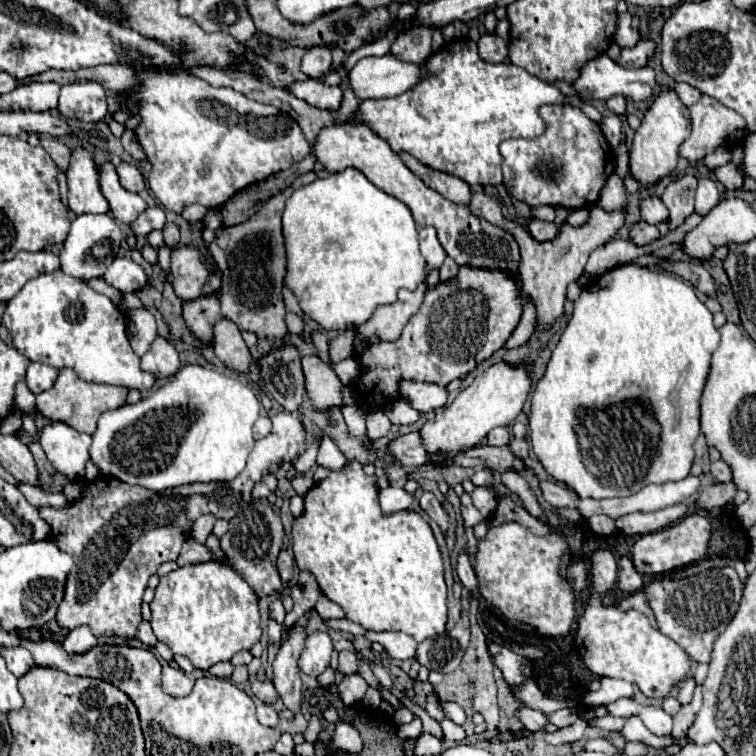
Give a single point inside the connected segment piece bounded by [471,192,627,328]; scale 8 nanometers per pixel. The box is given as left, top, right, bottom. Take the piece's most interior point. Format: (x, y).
(547, 267)

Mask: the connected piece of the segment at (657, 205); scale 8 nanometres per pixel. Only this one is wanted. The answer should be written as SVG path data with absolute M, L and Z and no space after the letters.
M647 198L641 202L641 218L649 224L659 224L669 218L669 210L659 198Z

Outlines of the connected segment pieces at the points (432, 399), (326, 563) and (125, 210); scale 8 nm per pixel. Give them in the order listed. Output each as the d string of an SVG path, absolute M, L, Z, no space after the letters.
M399 382L399 398L409 400L409 404L419 412L431 412L447 402L447 390L437 384L423 384L423 382Z
M349 462L349 466L341 472L331 472L325 480L321 480L319 484L315 484L307 494L305 494L305 512L303 516L295 518L293 522L293 552L295 552L295 562L301 570L309 570L315 574L317 582L319 582L319 588L321 592L337 602L349 620L353 622L359 622L363 628L367 630L373 630L373 632L383 632L383 630L397 630L397 632L405 632L409 636L413 636L417 642L429 638L429 636L435 636L435 634L441 634L446 631L446 623L448 617L447 607L447 586L444 580L444 564L441 560L441 552L439 552L439 546L433 538L433 532L429 528L429 524L417 514L417 512L409 512L409 510L401 510L401 512L395 512L391 516L383 516L381 508L379 508L379 496L377 496L377 476L367 476L361 468L359 462Z
M111 162L101 166L101 190L111 206L113 216L123 224L135 222L137 216L147 208L147 202L139 194L131 194L119 184L117 172Z

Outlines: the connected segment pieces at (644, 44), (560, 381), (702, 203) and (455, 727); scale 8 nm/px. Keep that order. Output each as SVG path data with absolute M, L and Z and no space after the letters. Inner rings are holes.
M641 40L633 48L621 48L617 62L625 68L643 68L655 56L655 46L657 44L653 40Z
M621 264L597 276L589 286L583 288L581 298L575 302L573 316L551 354L545 374L533 390L529 412L531 444L545 470L555 480L569 484L569 488L573 488L573 492L577 492L581 498L597 500L629 496L641 490L645 484L663 484L687 478L695 458L693 442L699 436L699 400L709 374L709 360L717 346L719 330L713 326L713 314L695 296L693 286L689 286L689 282L685 282L677 274L649 266ZM673 390L677 390L671 402L673 408L667 410L667 392L671 394ZM601 392L605 392L605 400L613 400L613 404L629 398L645 400L653 410L657 422L661 424L661 440L655 464L649 466L637 482L631 482L631 486L603 486L591 472L587 472L585 466L581 466L581 452L575 436L577 414L579 410L597 408L601 404Z
M709 178L699 180L697 186L697 194L695 194L695 212L705 216L711 212L711 208L721 200L721 192L717 188L717 184Z
M443 718L443 720L441 720L441 730L443 730L445 740L451 740L451 742L461 742L461 740L465 738L463 728L461 728L459 724L455 724L455 722L451 722L451 720L447 720L447 718Z

